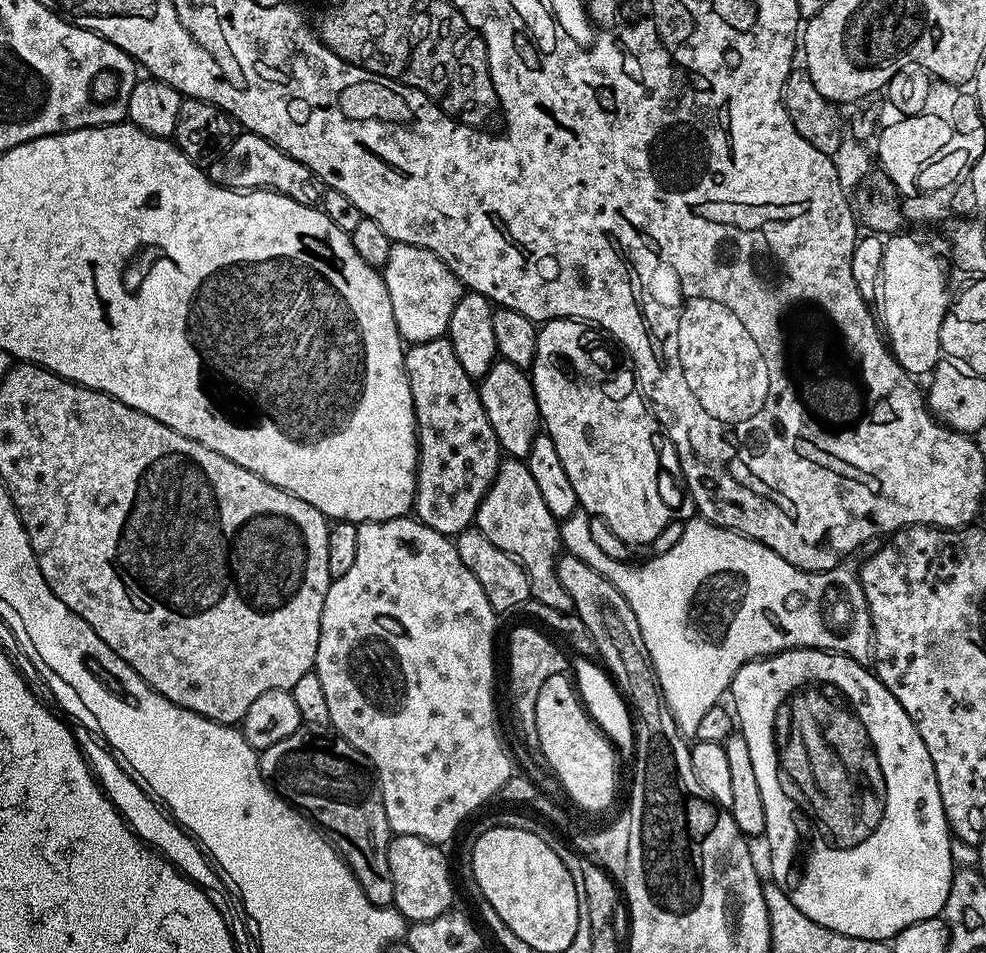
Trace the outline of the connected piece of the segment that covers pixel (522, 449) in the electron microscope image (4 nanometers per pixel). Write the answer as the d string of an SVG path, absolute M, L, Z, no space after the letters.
M497 359L487 374L479 377L478 387L480 401L486 410L486 418L490 418L490 426L498 438L501 449L509 457L527 458L530 446L542 424L529 373L510 362Z

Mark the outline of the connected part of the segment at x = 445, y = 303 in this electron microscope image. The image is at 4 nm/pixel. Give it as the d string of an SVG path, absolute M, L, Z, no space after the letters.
M393 243L382 275L390 294L390 306L394 306L394 322L401 340L408 344L421 344L441 339L447 333L454 306L458 306L466 289L442 258L413 244Z

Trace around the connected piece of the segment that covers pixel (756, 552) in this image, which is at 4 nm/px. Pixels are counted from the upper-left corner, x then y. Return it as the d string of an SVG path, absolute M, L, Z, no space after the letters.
M577 510L559 521L560 543L563 551L574 558L582 558L582 562L586 562L586 566L594 566L594 570L598 570L598 574L602 574L607 578L622 594L622 598L626 598L626 602L630 602L630 610L634 610L634 618L638 618L638 630L642 634L642 642L646 642L648 656L652 659L652 665L658 674L658 682L662 686L662 694L664 695L666 706L678 726L680 735L685 738L695 737L698 730L698 722L702 722L703 716L706 715L706 710L717 707L723 701L720 700L723 696L725 699L726 693L731 689L734 674L738 674L738 670L742 670L742 666L746 662L762 660L765 656L772 656L776 652L785 652L791 648L823 648L829 652L839 652L841 656L848 656L851 660L859 660L861 662L867 661L871 657L872 619L870 618L870 610L864 597L864 591L860 585L860 577L855 567L844 568L845 566L837 566L825 572L804 572L798 566L786 562L786 558L774 554L774 550L770 550L762 542L752 540L749 536L745 536L744 533L737 532L735 528L723 528L717 524L711 524L709 520L693 518L681 527L684 529L681 530L680 537L661 556L656 556L653 560L648 560L645 564L638 565L637 568L631 568L628 562L610 558L605 551L601 551L600 547L597 547L597 543L593 541L593 536L590 535L590 522L588 519L587 512Z

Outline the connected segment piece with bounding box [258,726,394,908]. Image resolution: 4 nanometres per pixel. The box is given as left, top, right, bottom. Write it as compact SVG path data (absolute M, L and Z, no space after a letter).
M302 726L290 738L274 742L274 746L263 749L258 756L260 772L264 779L293 808L304 813L317 828L321 829L329 842L335 846L340 857L350 866L358 886L370 898L372 904L389 907L394 898L394 878L390 875L388 841L390 829L386 818L386 806L382 802L382 790L376 779L372 763L350 742L346 742L335 730L324 726Z

